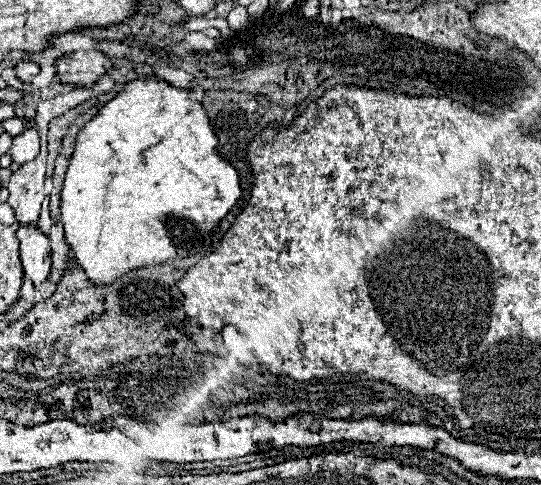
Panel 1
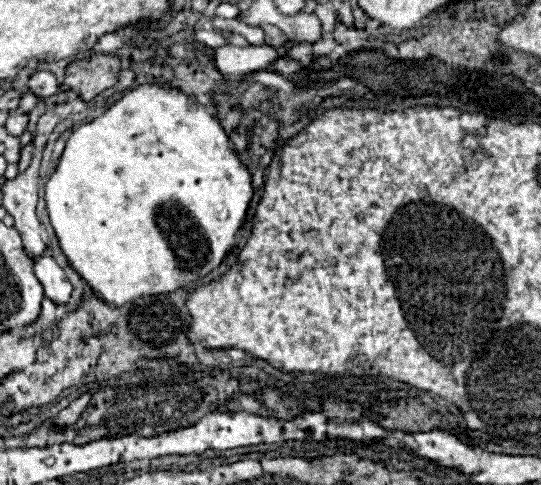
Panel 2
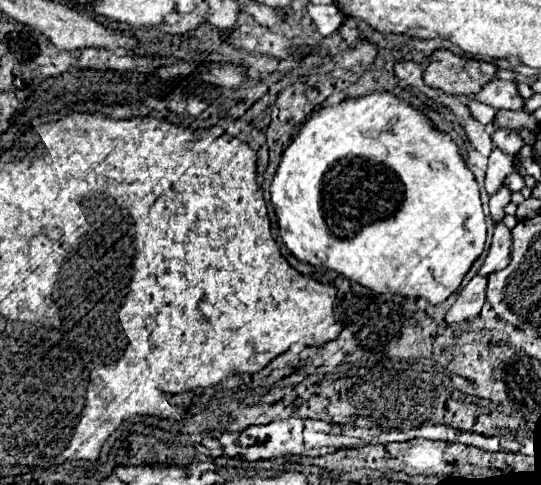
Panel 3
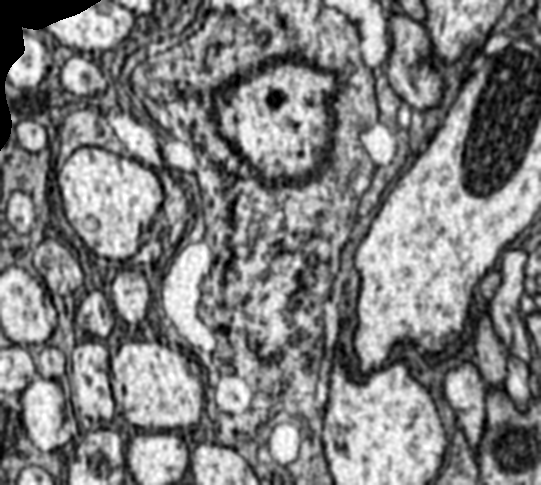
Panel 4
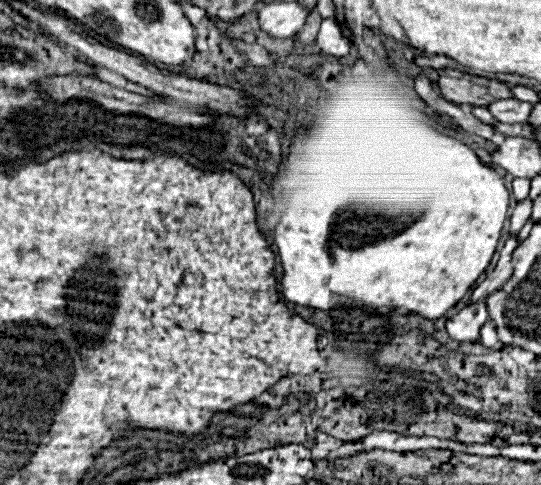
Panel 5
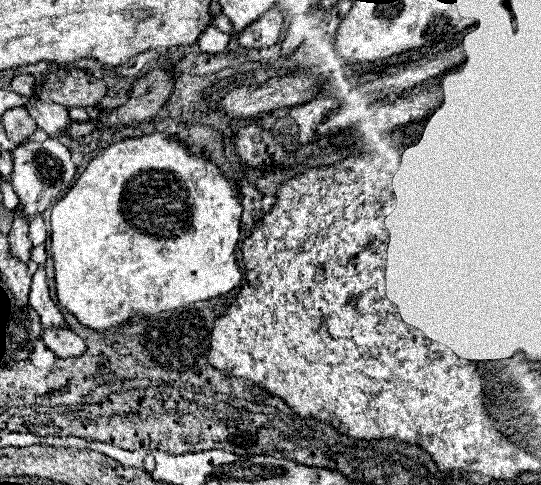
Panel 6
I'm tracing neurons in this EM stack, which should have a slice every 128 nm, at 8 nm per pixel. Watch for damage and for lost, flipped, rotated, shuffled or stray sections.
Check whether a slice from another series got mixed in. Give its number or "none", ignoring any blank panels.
4

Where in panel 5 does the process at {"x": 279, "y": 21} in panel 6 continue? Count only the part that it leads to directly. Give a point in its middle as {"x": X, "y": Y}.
{"x": 285, "y": 20}

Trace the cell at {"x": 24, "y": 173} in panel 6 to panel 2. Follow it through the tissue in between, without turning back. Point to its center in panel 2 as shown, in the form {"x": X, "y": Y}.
{"x": 16, "y": 123}

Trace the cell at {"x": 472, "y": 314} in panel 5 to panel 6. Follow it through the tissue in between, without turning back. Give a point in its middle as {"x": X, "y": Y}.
{"x": 64, "y": 343}

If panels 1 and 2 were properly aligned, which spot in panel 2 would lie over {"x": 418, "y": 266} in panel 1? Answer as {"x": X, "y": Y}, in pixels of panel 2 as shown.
{"x": 426, "y": 251}

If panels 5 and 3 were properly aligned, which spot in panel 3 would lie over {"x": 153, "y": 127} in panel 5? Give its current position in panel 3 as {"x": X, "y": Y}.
{"x": 139, "y": 99}

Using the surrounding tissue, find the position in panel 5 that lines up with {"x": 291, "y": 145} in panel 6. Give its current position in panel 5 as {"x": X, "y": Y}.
{"x": 242, "y": 165}

